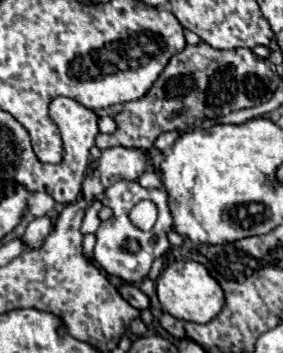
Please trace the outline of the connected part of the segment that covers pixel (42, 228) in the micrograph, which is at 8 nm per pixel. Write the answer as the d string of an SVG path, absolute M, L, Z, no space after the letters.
M42 216L42 218L36 218L36 220L32 220L32 222L28 224L28 228L26 228L24 236L22 236L22 240L24 240L26 248L30 248L30 250L36 250L36 248L40 248L40 246L44 244L46 236L50 234L50 230L52 230L50 218Z

